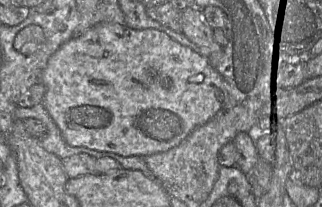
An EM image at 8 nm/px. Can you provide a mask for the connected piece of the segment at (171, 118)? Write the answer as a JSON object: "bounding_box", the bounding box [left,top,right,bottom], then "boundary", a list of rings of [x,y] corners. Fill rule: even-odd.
{"bounding_box":[41,23,228,156],"boundary":[[[118,23],[98,24],[62,44],[48,59],[46,68],[42,72],[41,82],[46,86],[46,93],[41,103],[44,104],[55,120],[69,145],[113,152],[122,156],[150,156],[178,146],[194,129],[210,121],[222,109],[228,96],[227,84],[211,66],[209,58],[180,45],[162,31],[154,29],[135,30],[125,24]]]}

